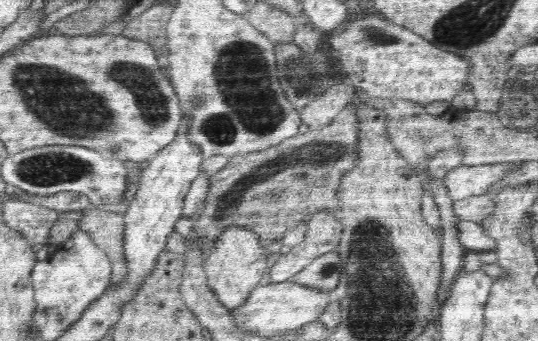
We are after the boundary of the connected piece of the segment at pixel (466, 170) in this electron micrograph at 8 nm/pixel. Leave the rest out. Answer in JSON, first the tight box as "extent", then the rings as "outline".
{"extent":[443,163,516,201],"outline":[[[514,163],[460,165],[450,170],[443,179],[447,190],[446,196],[459,201],[468,197],[487,195],[487,191],[512,170],[516,170]]]}

